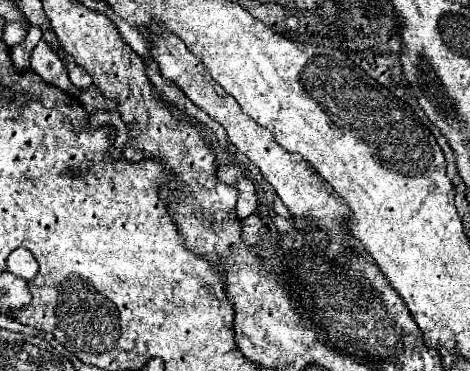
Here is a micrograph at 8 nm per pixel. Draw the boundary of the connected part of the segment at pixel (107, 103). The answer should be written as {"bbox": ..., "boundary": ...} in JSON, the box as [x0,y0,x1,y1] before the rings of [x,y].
{"bbox":[80,83,116,113],"boundary":[[[94,83],[80,93],[80,103],[84,105],[84,109],[86,109],[88,113],[98,111],[98,109],[106,109],[106,111],[116,109],[116,101],[114,101],[114,99],[106,99]]]}

